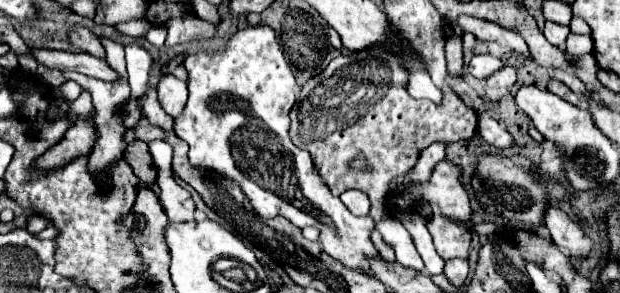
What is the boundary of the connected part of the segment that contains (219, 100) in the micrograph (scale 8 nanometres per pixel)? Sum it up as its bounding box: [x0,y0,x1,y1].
[174,26,378,274]

